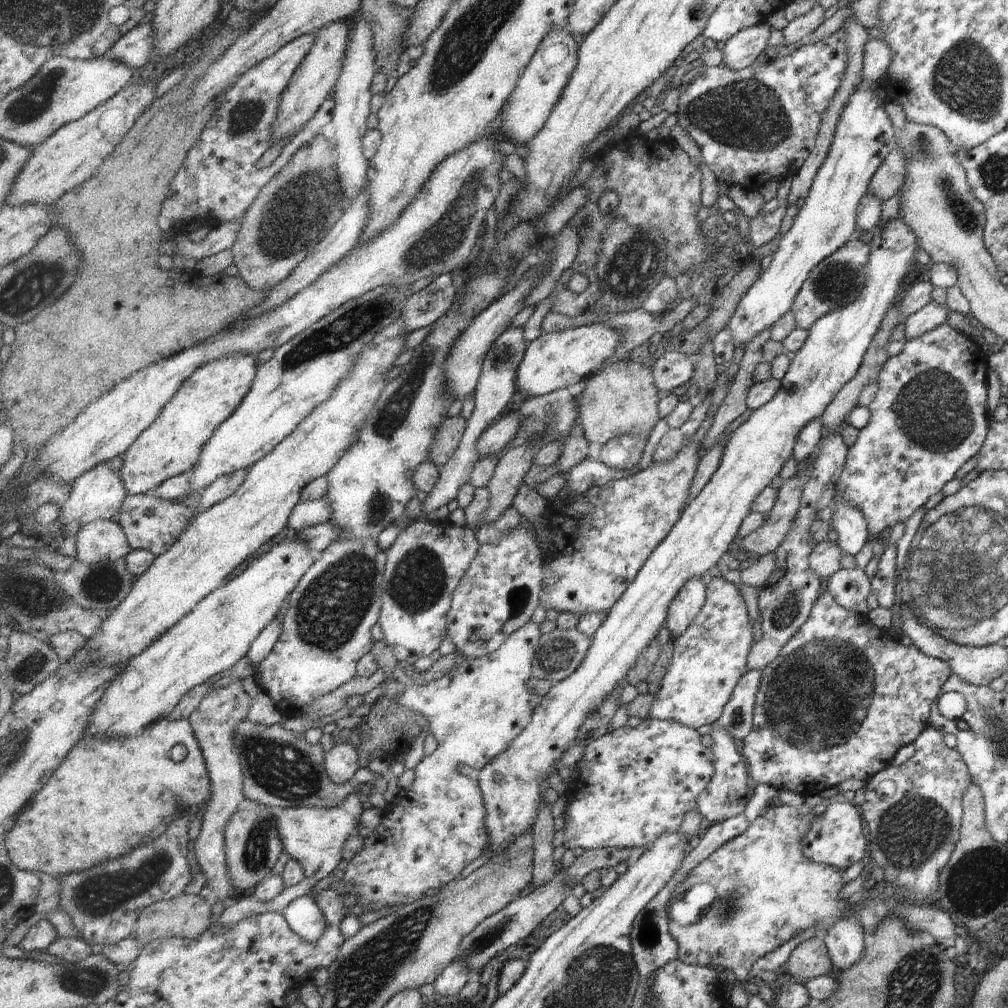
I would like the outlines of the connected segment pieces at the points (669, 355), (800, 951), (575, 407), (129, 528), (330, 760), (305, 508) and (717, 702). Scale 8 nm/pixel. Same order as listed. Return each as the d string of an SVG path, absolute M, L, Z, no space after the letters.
M667 348L665 354L651 366L659 390L675 390L687 384L695 374L694 358Z
M817 935L796 944L781 971L804 982L819 975L831 974L831 966L826 946Z
M567 387L540 397L526 397L525 402L517 412L522 418L522 425L515 444L522 445L533 441L538 444L538 452L542 445L549 444L555 441L556 438L557 441L565 442L580 418L579 403L573 394L567 390Z
M128 494L117 514L117 521L122 525L132 549L145 549L156 556L166 553L188 530L195 516L182 501L164 499L159 495Z
M349 743L333 746L326 754L324 763L333 782L339 784L354 780L354 776L359 770L357 752L355 747Z
M327 498L315 501L301 501L291 514L288 524L291 534L303 528L315 527L326 523L331 517Z
M715 573L715 579L706 586L706 603L693 621L693 624L674 642L674 653L670 660L667 674L664 674L662 687L654 694L655 702L651 707L650 717L659 720L674 720L675 722L701 728L705 724L717 723L722 718L725 707L731 700L735 688L745 672L745 656L748 656L752 646L753 636L749 628L749 618L745 614L743 596L735 585Z

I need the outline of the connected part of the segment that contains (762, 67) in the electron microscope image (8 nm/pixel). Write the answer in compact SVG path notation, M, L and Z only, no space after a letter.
M835 29L833 34L823 38L822 40L813 41L810 44L802 45L795 48L791 54L781 56L775 60L768 62L754 61L750 66L743 68L741 71L730 70L722 63L719 67L706 67L705 71L695 76L693 81L687 86L685 91L680 94L676 117L678 124L693 138L696 145L702 152L702 159L708 168L715 174L718 182L731 182L731 176L737 176L739 180L743 180L742 188L747 191L755 191L759 189L767 180L775 180L779 182L782 179L791 179L799 171L799 168L805 163L807 156L812 152L814 141L818 132L821 116L829 107L831 98L838 92L838 87L843 81L846 72L846 35L843 30Z

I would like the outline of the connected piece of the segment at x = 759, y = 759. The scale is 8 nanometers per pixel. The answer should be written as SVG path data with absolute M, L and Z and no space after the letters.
M824 591L813 601L811 610L805 622L798 628L798 631L784 644L778 656L773 662L759 670L760 681L754 694L754 706L752 712L752 729L747 733L740 743L742 755L746 759L747 768L750 771L751 780L756 784L763 783L771 785L778 791L789 790L797 792L808 800L816 800L816 795L821 790L831 786L837 786L846 778L867 780L876 772L891 765L893 755L901 748L912 742L919 736L919 733L928 725L928 714L931 705L941 693L943 682L950 673L950 668L941 659L928 657L925 653L917 650L912 644L904 646L899 640L893 638L886 629L880 629L871 625L867 616L839 606L833 597Z

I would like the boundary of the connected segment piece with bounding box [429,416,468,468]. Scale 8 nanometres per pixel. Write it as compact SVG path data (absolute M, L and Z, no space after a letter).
M447 417L442 423L436 442L430 452L429 462L440 468L450 462L451 457L462 444L463 435L466 434L468 420L462 417Z

